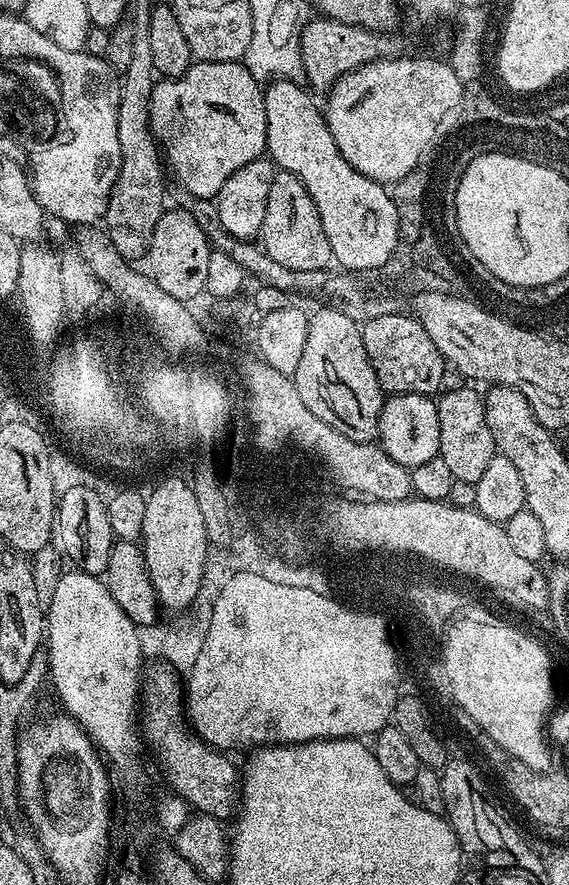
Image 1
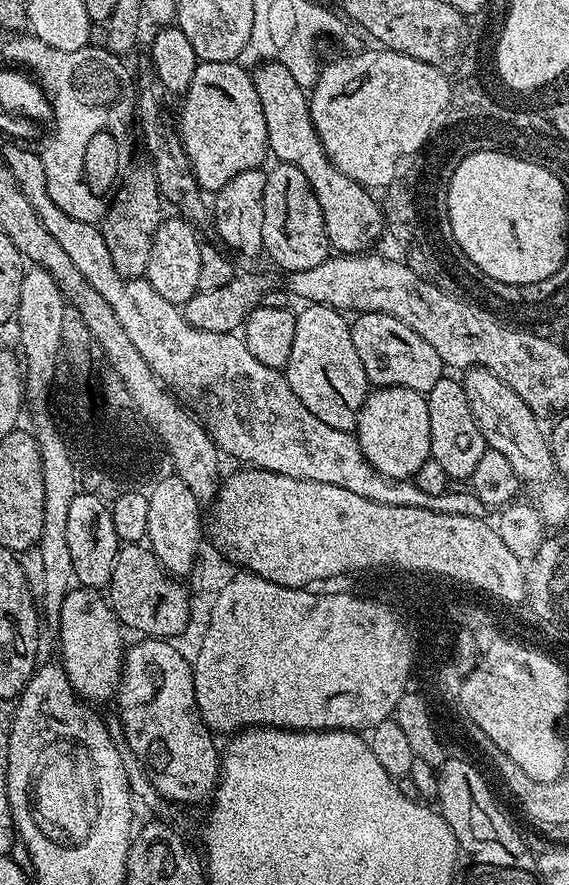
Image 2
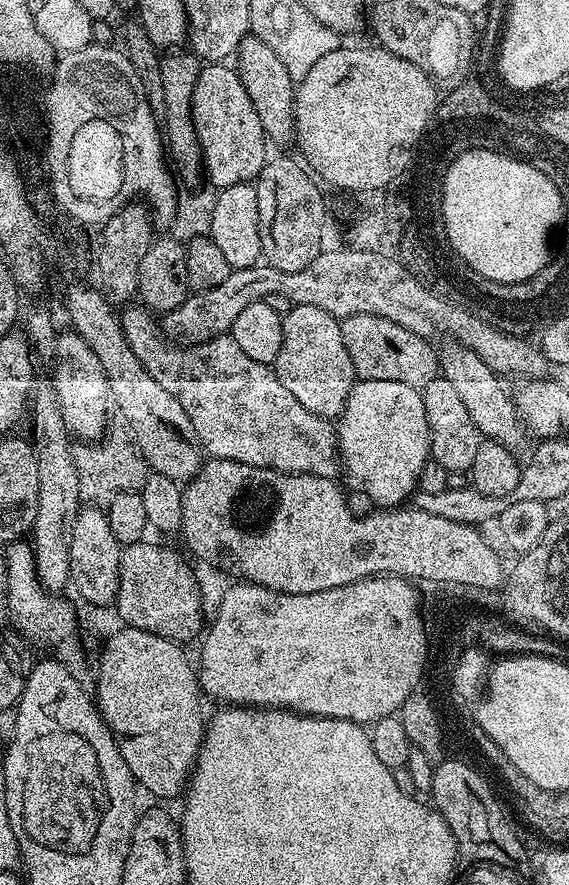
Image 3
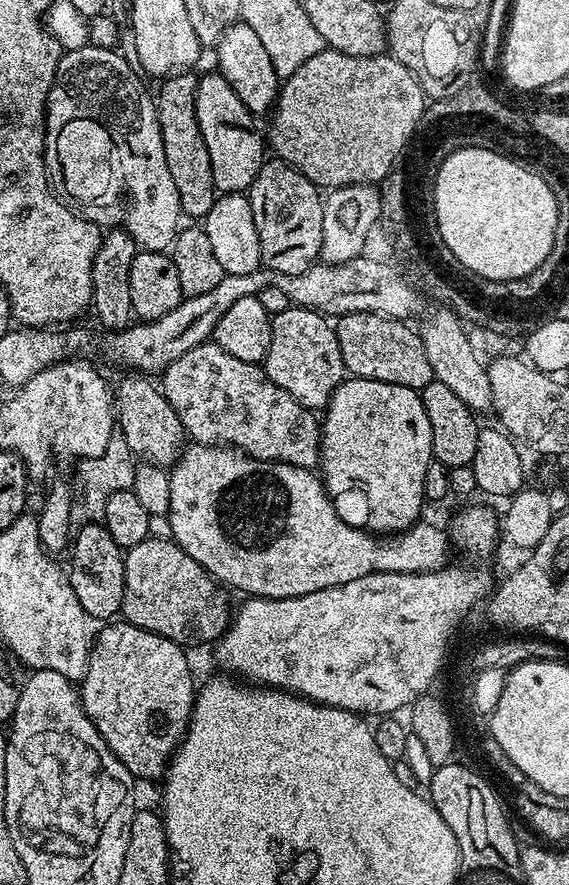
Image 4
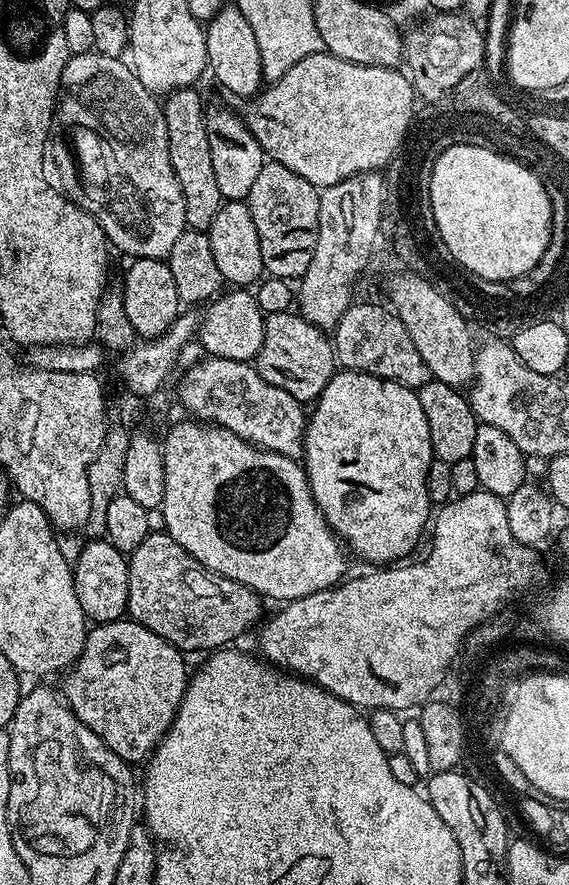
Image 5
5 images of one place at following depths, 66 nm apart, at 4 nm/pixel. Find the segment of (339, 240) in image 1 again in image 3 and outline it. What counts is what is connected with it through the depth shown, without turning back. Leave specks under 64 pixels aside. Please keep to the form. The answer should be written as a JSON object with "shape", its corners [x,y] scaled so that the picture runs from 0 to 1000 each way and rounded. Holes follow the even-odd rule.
{"shape":[[[431,41],[418,52],[411,64],[411,76],[418,88],[425,88],[425,97],[432,97],[432,106],[439,106],[439,115],[446,115],[446,124],[460,137],[464,153],[480,164],[499,163],[515,157],[520,149],[520,102],[510,79],[496,75],[496,66],[467,52],[450,41]]]}

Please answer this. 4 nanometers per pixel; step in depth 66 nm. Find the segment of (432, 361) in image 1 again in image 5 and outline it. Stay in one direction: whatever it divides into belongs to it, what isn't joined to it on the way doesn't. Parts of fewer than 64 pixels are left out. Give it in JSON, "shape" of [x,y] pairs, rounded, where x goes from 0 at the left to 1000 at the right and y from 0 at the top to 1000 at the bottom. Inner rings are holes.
{"shape":[[[619,342],[591,365],[580,383],[591,395],[591,410],[599,417],[641,420],[726,441],[736,441],[756,427],[749,409],[742,409],[742,400],[735,400],[735,391],[728,391],[714,368],[707,368],[687,347],[671,342]]]}

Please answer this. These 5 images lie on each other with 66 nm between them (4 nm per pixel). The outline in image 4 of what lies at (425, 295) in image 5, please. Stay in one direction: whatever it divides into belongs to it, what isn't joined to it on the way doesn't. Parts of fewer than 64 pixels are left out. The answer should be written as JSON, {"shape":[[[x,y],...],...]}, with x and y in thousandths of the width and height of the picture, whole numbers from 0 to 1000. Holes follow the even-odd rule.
{"shape":[[[773,353],[773,357],[764,356],[742,380],[749,391],[749,405],[756,405],[756,418],[764,429],[798,441],[798,445],[805,445],[805,450],[812,450],[812,454],[819,454],[819,459],[831,467],[856,467],[865,460],[858,418],[852,408],[844,408],[842,400],[830,394],[830,384],[815,369],[817,363],[798,355]]]}

